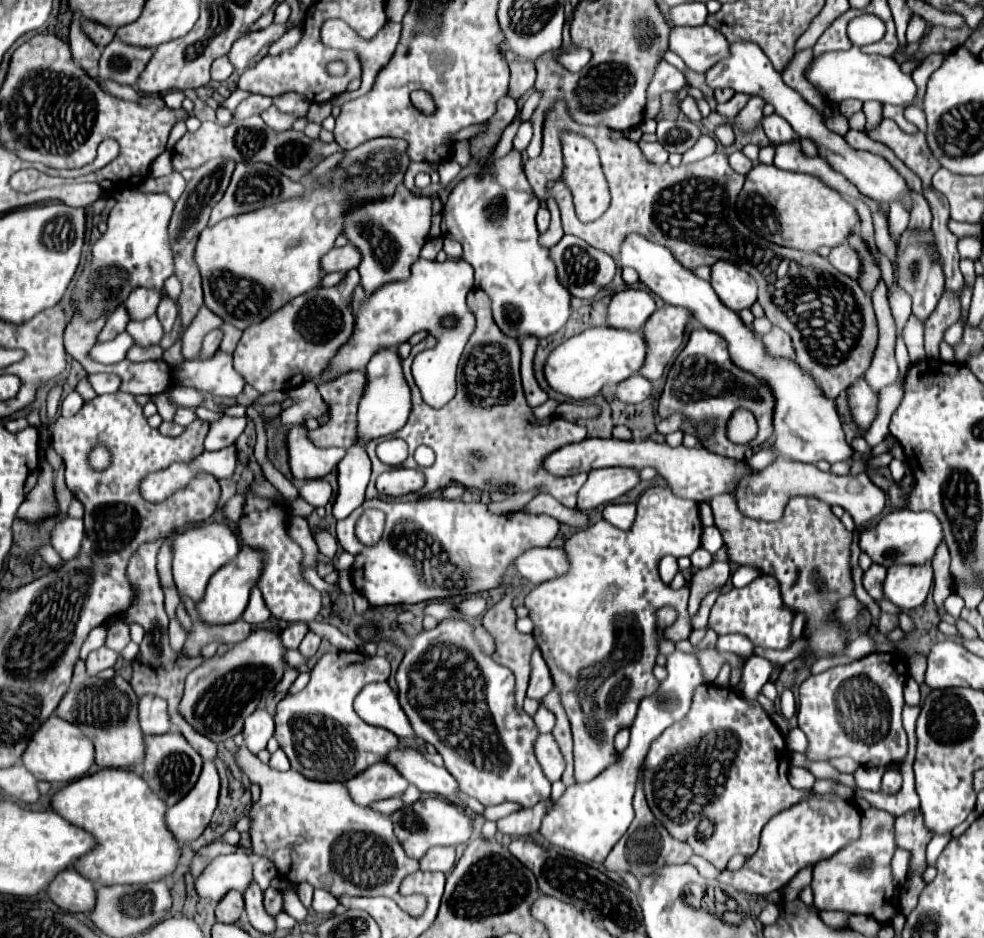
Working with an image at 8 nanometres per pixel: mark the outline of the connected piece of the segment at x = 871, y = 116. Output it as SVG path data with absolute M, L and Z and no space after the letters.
M870 101L870 103L864 103L864 113L866 113L866 129L872 129L874 125L878 125L878 119L882 119L882 105L876 103L876 101Z

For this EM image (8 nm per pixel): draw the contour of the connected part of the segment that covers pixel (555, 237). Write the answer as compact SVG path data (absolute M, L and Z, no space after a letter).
M552 197L546 199L546 205L548 205L550 213L552 213L552 221L550 221L548 231L540 235L540 241L542 241L542 245L546 245L546 247L554 247L554 245L562 239L562 235L564 235L564 233L562 233L562 225L560 225L560 209L558 209L558 203L556 203Z

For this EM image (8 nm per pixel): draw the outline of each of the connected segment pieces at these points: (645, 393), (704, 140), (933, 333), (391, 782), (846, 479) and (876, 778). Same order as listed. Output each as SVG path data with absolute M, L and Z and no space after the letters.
M634 375L622 381L622 385L618 385L618 391L616 391L622 403L642 403L650 397L650 393L652 393L652 383L642 375Z
M702 135L694 147L690 147L684 155L682 155L682 163L694 163L694 161L700 161L708 155L712 155L716 151L716 141L710 137L710 135Z
M942 297L936 305L934 313L928 317L924 325L924 343L926 343L926 357L938 359L940 357L940 343L944 331L956 323L960 317L960 301L950 301L950 297Z
M388 761L372 765L366 769L366 773L362 773L362 777L346 781L350 795L354 801L358 801L358 805L370 805L382 799L400 797L408 785L410 783L404 779L404 775L398 773L398 769Z
M586 437L580 443L570 443L564 445L562 449L554 451L548 459L546 459L546 469L550 473L556 473L560 477L568 477L574 473L590 473L594 469L600 467L612 467L612 465L626 465L626 467L656 467L658 473L670 483L670 487L674 489L674 493L694 499L698 503L712 499L718 493L736 493L738 497L738 507L742 509L742 513L746 513L748 517L754 519L764 519L764 521L774 521L774 517L782 515L784 505L790 497L796 495L804 495L804 497L818 497L820 501L828 503L828 505L840 505L844 511L848 511L856 523L854 529L854 539L851 544L851 567L852 578L854 582L854 594L856 598L865 604L872 615L872 626L877 628L878 617L881 609L878 604L868 595L862 585L863 571L858 566L858 555L860 555L860 547L858 547L858 537L860 531L872 523L874 519L878 519L884 511L886 505L886 497L884 491L880 487L876 487L866 473L860 473L856 477L852 475L832 475L832 473L824 473L820 471L816 465L808 465L808 463L796 463L796 461L788 461L788 459L778 459L776 463L768 465L764 471L750 475L748 467L744 461L734 461L722 455L716 455L704 447L694 447L694 449L686 449L686 447L670 447L666 443L656 443L652 439L598 439L598 437Z
M890 763L890 765L884 765L884 767L874 767L874 769L866 769L866 767L858 767L858 771L854 773L856 777L856 785L860 789L866 789L866 791L882 791L880 789L880 781L882 781L882 775L894 767L898 763Z

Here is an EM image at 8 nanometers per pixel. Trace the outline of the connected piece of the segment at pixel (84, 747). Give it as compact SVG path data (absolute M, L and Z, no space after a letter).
M52 715L42 729L34 733L30 747L26 747L26 753L22 755L22 763L34 773L34 777L38 777L38 781L70 783L84 777L94 767L94 743L76 725Z

